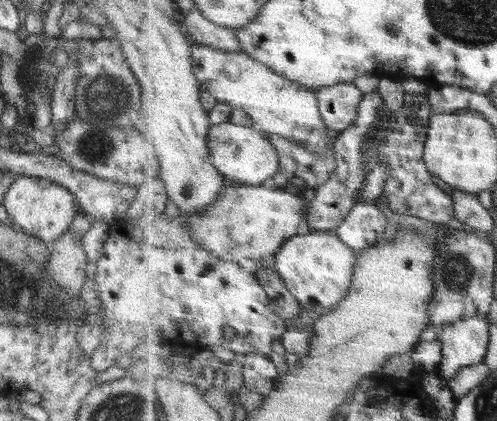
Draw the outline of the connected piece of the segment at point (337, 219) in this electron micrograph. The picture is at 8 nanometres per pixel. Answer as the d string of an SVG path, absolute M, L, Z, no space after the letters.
M377 92L366 94L365 101L360 107L360 117L358 117L357 123L350 129L346 129L338 134L338 141L336 141L336 154L337 167L332 178L328 180L328 183L320 186L316 189L315 193L311 194L308 203L308 226L312 231L332 231L339 225L344 223L344 220L352 213L356 204L360 202L362 195L362 189L366 184L366 175L363 169L363 149L364 142L368 132L372 129L372 124L377 122L378 112L380 107L384 106L385 102L382 99L382 95Z

